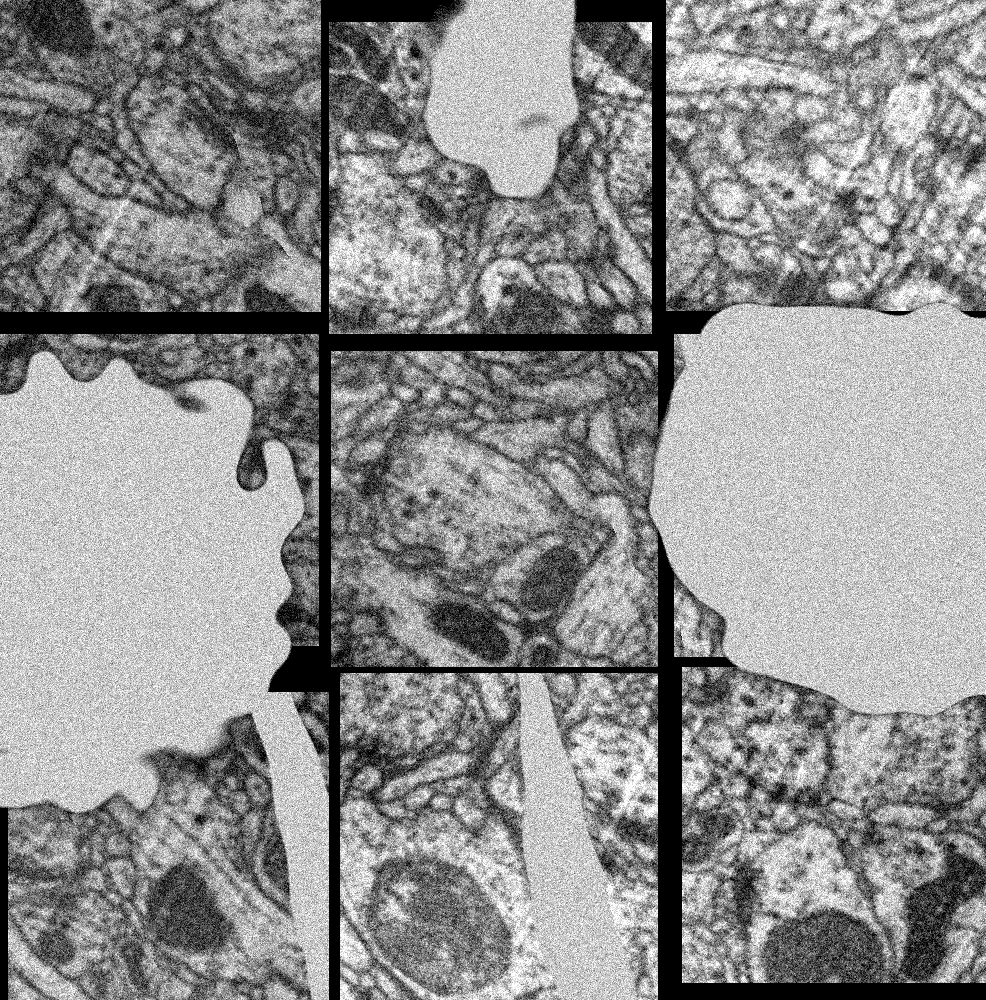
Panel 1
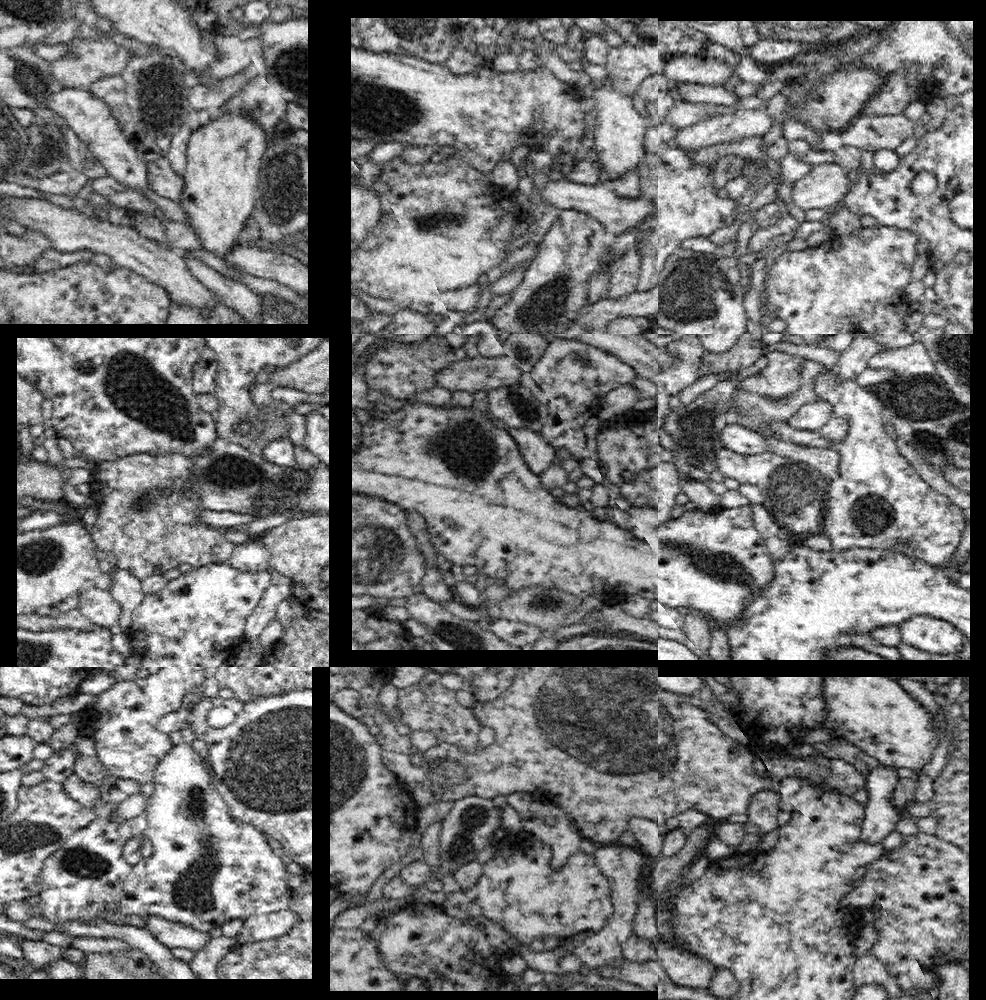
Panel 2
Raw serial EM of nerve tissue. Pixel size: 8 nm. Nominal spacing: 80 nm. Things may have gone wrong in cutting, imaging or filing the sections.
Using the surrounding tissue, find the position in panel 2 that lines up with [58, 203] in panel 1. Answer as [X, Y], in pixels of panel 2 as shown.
[958, 591]

